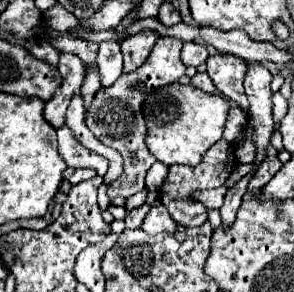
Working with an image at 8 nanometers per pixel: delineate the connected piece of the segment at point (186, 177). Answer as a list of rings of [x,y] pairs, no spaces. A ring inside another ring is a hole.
[[[221,139],[219,143],[215,143],[205,155],[203,161],[197,167],[187,167],[187,165],[175,165],[169,167],[169,175],[163,181],[161,189],[159,189],[159,199],[161,203],[169,209],[169,215],[175,219],[175,223],[183,225],[183,227],[199,227],[207,221],[207,209],[193,201],[189,195],[193,191],[199,189],[215,189],[219,185],[223,185],[227,181],[227,177],[231,175],[231,171],[235,169],[237,159],[235,159],[235,143],[229,143],[225,139]]]

